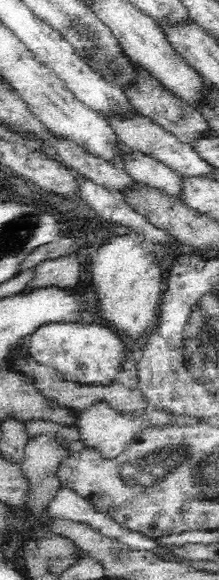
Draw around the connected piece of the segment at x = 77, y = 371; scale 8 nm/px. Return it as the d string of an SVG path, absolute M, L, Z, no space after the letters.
M77 321L53 322L37 328L24 343L24 349L41 365L53 368L65 382L103 385L114 381L124 353L121 338L103 325L83 325Z

